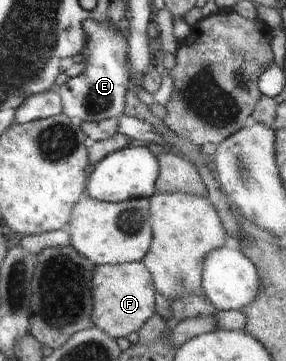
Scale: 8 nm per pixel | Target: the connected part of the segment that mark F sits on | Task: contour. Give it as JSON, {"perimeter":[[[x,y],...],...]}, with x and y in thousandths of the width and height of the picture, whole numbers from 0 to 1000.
{"perimeter":[[[455,726],[406,734],[336,734],[322,759],[325,859],[315,864],[322,892],[350,914],[378,920],[392,936],[441,936],[458,922],[483,922],[490,909],[549,867],[545,803],[524,748],[497,726]]]}

